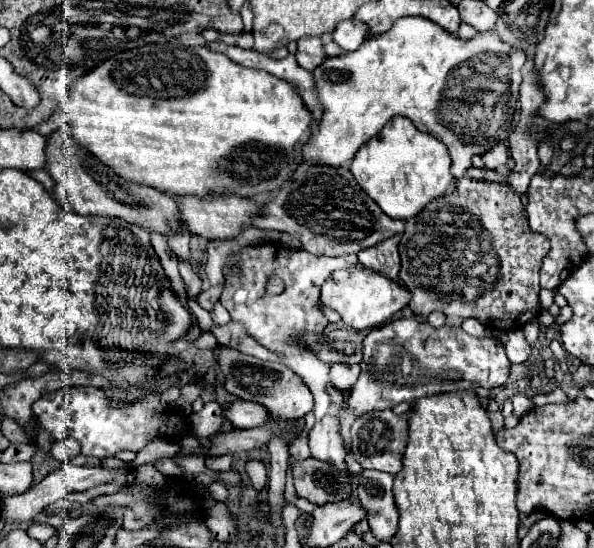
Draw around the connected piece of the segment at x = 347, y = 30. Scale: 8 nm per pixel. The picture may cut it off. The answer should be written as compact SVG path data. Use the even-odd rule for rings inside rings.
M344 20L332 32L332 40L338 46L342 46L346 52L356 50L368 36L370 36L368 26L364 22L358 22L358 20Z

